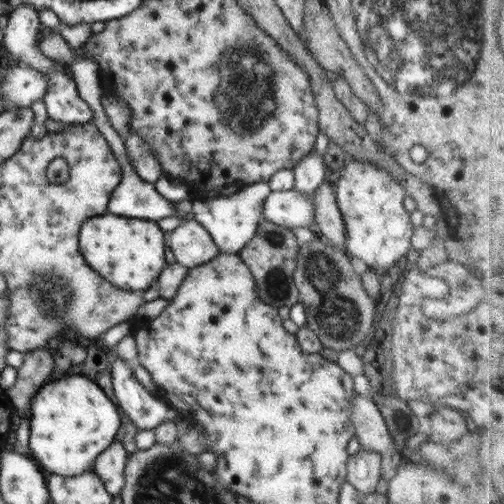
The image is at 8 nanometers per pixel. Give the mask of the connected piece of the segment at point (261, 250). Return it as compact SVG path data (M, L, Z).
M263 219L252 240L239 252L238 255L256 280L258 296L266 304L276 308L280 306L291 307L300 301L299 290L294 286L294 270L296 269L298 249L300 249L298 239L291 229Z

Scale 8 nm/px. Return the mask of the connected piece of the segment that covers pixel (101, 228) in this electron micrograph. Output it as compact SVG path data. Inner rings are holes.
M104 214L86 219L80 230L80 252L86 262L108 282L118 288L131 291L146 291L150 284L156 284L158 274L167 265L164 260L164 232L156 222L122 218L114 214Z

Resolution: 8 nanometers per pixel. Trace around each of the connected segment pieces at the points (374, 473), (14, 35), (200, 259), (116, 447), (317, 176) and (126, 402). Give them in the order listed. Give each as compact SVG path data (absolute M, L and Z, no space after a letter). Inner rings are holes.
M360 448L358 453L348 458L345 472L344 479L364 497L377 492L378 480L382 473L381 454Z
M23 5L8 18L2 45L10 56L16 58L21 65L31 66L43 73L59 66L59 62L47 58L36 45L36 34L42 28L38 13L29 5Z
M196 219L183 221L170 231L170 250L174 253L176 263L189 270L208 263L220 253L210 232Z
M114 441L104 454L96 458L94 472L100 476L106 491L114 498L120 495L125 484L124 470L130 453L120 441Z
M314 150L310 154L306 154L295 167L294 190L304 194L313 193L325 180L325 164L324 156L318 156Z
M118 356L111 361L114 396L138 430L154 429L179 416L174 405L156 399L134 377L131 364Z

